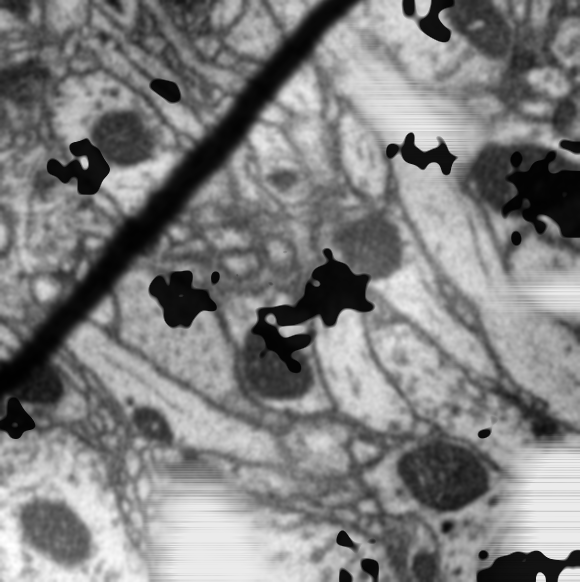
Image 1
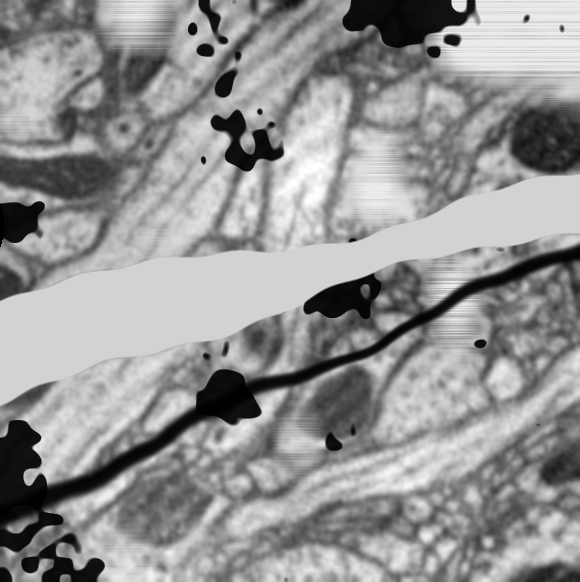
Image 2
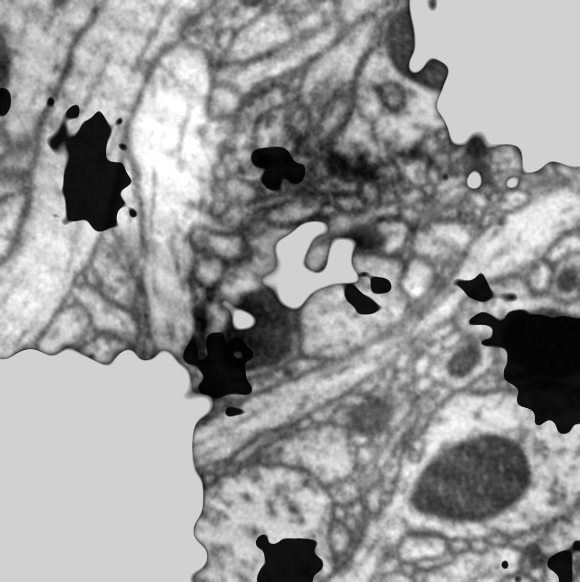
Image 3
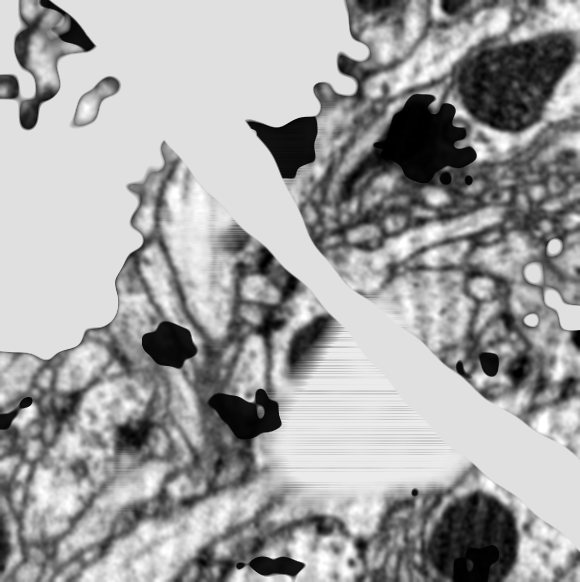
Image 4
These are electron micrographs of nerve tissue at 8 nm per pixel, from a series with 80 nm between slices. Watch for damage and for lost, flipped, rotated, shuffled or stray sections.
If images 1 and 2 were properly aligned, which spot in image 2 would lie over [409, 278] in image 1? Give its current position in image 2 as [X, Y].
[223, 362]

